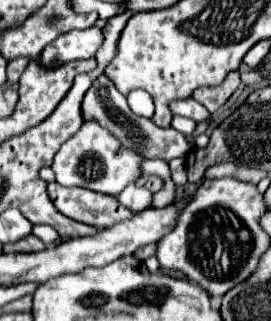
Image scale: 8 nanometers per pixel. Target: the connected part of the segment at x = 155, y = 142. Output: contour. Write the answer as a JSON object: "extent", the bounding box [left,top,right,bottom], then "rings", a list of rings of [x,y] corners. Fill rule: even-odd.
{"extent":[82,75,190,161],"rings":[[[100,75],[92,87],[88,89],[84,101],[82,101],[82,115],[84,119],[96,119],[102,127],[110,129],[126,147],[134,149],[136,153],[140,153],[142,157],[146,159],[164,159],[164,161],[170,161],[174,157],[186,157],[190,153],[190,143],[186,141],[186,137],[176,131],[176,129],[162,129],[162,127],[156,127],[150,119],[146,117],[140,117],[140,115],[134,115],[126,103],[126,97],[122,93],[118,93],[118,89],[114,87],[114,83],[106,77],[106,75]]]}

